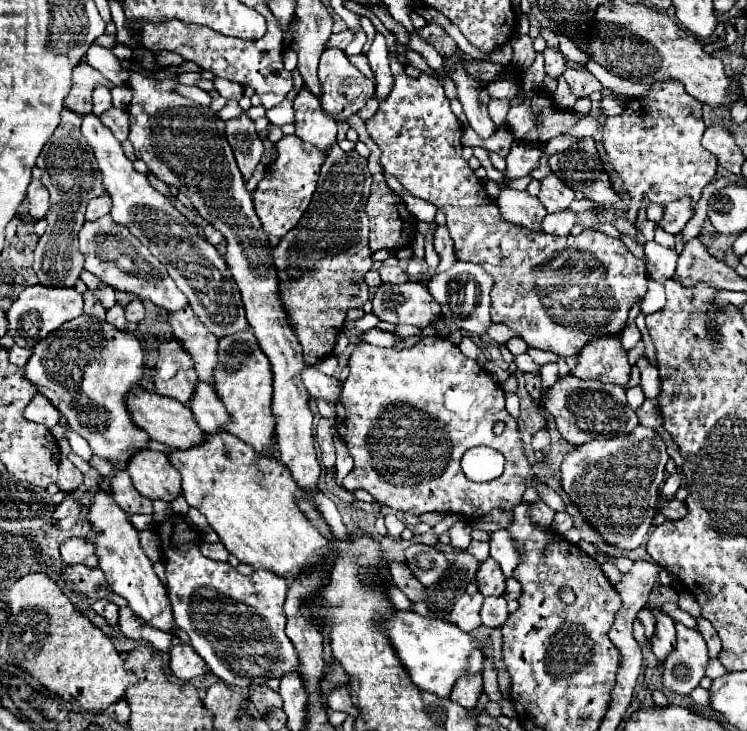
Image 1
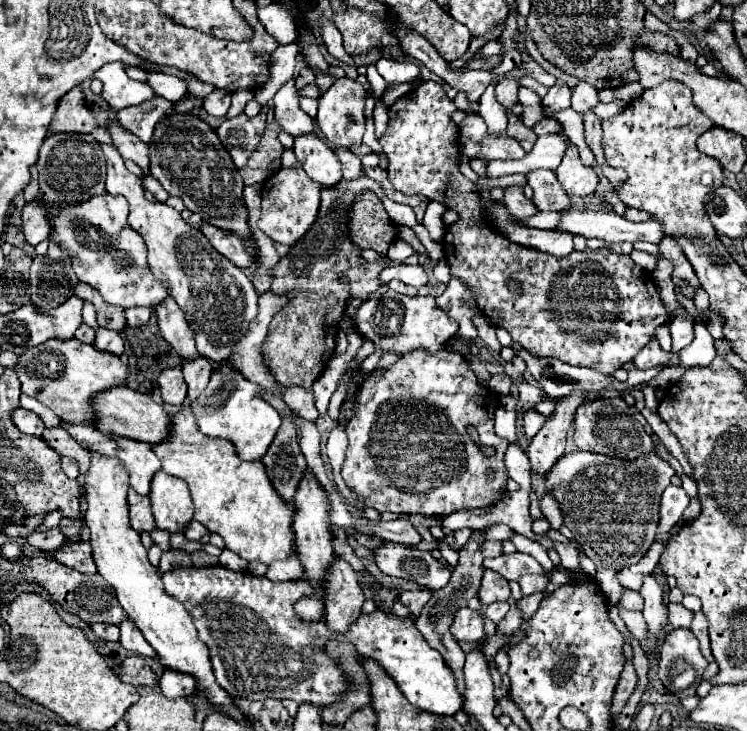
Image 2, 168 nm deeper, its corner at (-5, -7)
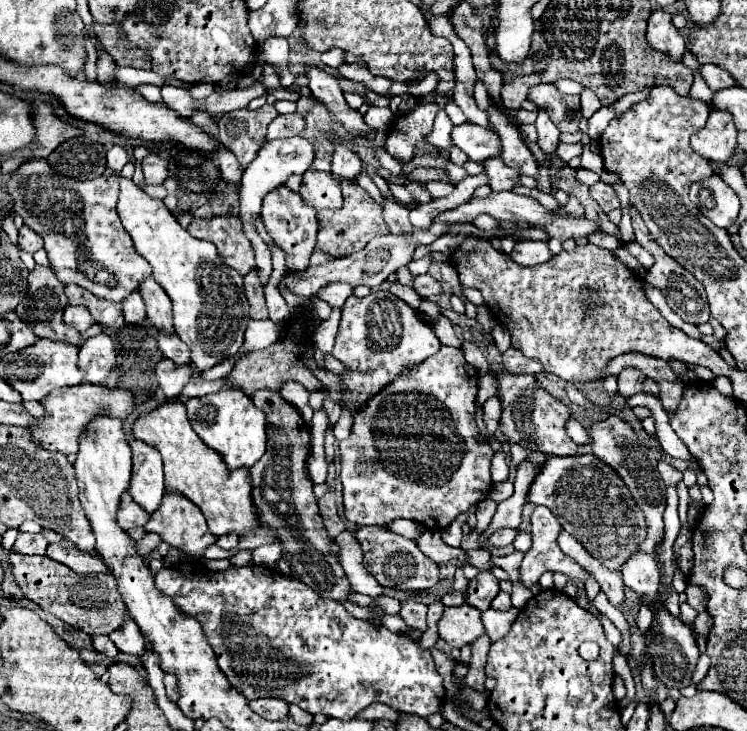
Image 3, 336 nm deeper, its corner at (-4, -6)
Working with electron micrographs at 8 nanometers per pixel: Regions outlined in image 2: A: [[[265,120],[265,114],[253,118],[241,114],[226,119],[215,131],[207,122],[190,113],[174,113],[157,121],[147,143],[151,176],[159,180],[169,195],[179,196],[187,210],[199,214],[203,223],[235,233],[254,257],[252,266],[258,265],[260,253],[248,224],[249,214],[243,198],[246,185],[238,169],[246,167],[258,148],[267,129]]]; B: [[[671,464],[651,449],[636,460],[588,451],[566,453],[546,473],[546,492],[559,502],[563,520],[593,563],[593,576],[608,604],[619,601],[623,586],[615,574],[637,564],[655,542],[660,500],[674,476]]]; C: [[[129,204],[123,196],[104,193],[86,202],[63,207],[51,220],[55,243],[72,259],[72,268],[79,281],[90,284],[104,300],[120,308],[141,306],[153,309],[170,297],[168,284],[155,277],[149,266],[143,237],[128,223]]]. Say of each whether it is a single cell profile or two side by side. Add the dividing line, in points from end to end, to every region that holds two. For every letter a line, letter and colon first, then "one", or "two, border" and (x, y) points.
A: two, border (216, 131), (232, 162), (238, 168)
B: one
C: one

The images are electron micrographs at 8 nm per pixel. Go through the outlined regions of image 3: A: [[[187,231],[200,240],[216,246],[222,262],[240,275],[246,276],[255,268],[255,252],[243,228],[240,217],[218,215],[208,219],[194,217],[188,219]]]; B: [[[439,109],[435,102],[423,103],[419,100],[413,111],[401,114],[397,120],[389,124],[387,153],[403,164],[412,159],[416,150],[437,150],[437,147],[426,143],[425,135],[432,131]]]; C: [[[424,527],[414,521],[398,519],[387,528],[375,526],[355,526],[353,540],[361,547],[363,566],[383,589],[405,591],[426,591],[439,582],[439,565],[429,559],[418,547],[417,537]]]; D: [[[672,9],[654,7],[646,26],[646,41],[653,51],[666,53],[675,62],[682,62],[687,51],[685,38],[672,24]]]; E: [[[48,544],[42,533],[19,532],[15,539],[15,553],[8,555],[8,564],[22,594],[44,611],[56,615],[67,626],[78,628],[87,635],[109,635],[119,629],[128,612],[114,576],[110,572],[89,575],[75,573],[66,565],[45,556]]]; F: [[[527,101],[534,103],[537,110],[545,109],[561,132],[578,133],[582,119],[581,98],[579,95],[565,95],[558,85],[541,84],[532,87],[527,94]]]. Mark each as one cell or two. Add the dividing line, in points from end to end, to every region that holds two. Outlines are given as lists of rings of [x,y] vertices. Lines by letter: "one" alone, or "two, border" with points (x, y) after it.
A: one
B: one
C: two, border (387, 528), (401, 535), (414, 541)
D: one
E: two, border (15, 552), (30, 554), (44, 556)
F: one

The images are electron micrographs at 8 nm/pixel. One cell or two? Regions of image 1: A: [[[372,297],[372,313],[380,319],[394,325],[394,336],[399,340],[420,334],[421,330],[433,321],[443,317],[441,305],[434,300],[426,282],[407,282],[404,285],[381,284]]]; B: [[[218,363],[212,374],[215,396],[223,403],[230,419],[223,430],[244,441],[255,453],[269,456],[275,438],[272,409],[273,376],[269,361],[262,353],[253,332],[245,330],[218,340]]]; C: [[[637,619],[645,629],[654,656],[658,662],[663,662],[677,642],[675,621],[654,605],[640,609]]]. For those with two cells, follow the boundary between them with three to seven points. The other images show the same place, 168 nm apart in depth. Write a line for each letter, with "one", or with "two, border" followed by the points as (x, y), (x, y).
A: two, border (395, 326), (407, 323), (421, 329)
B: one
C: two, border (648, 607), (655, 620), (655, 629), (649, 639)

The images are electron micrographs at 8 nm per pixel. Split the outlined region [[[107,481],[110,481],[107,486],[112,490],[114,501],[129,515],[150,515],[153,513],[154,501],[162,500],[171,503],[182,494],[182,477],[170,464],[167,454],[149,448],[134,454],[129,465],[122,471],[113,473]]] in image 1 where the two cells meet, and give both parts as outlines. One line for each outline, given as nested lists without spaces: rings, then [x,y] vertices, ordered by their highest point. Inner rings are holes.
[[[149,448],[145,449],[133,455],[133,458],[130,460],[125,470],[132,478],[134,488],[137,489],[140,495],[147,497],[147,500],[150,500],[150,502],[162,500],[171,503],[171,501],[174,501],[176,497],[182,494],[182,477],[179,471],[176,471],[173,465],[170,464],[166,453],[153,451]]]
[[[125,469],[113,473],[107,481],[110,481],[107,486],[112,490],[114,501],[126,513],[129,513],[129,515],[150,515],[153,513],[153,502],[138,493],[137,489],[134,488],[132,478]]]

